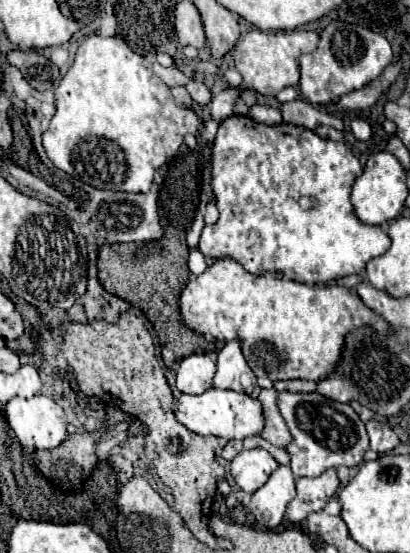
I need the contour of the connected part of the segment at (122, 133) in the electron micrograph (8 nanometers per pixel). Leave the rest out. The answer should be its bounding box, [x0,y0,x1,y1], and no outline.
[43,34,199,192]

